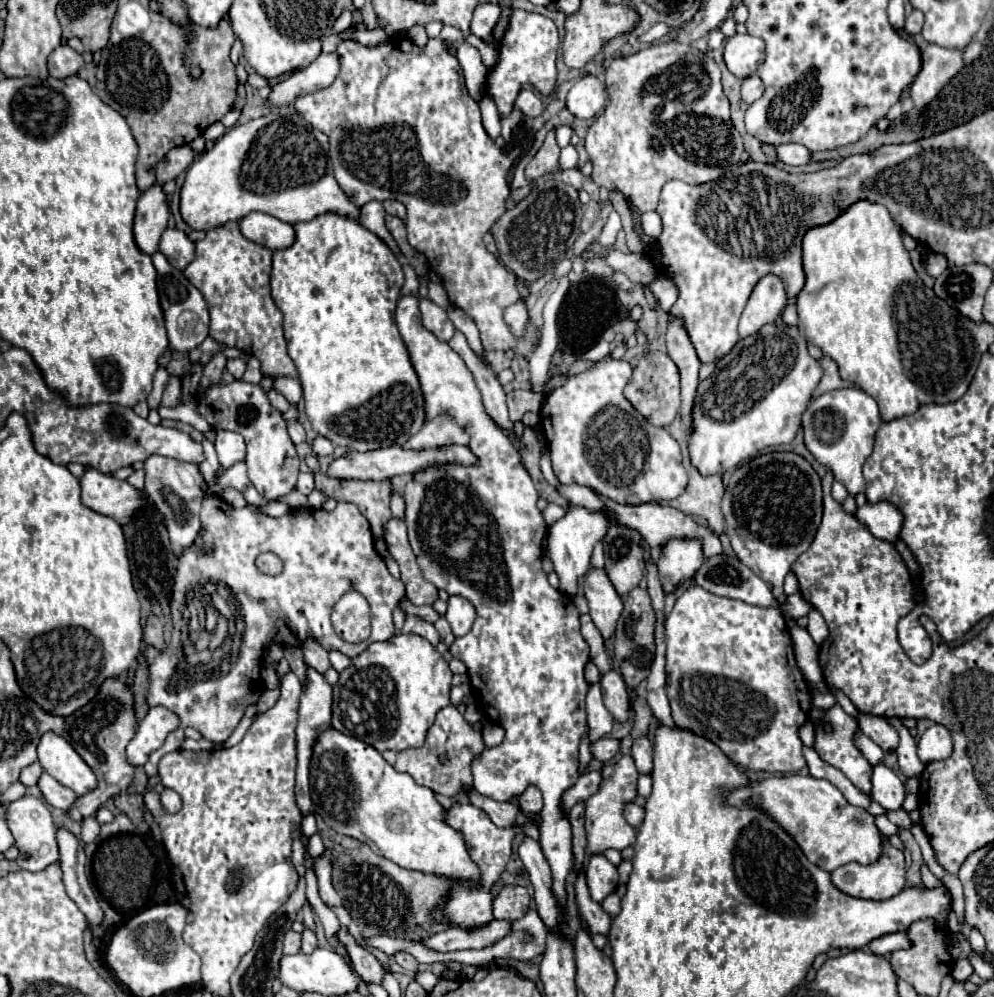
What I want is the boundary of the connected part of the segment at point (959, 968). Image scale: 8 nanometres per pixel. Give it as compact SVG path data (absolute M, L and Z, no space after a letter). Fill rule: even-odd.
M961 959L961 961L957 961L957 963L953 965L951 975L953 975L957 981L967 981L967 979L973 975L973 967L971 967L971 963L969 963L967 959Z

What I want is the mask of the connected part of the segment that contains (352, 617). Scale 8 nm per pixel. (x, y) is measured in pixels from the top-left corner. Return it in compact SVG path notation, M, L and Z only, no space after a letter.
M347 591L331 615L335 633L347 643L361 643L369 637L369 613L365 613L365 597L357 591Z

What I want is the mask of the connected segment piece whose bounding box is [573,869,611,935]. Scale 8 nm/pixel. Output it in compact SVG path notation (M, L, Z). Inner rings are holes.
M575 871L573 873L573 885L577 891L577 905L579 905L579 913L581 919L587 923L591 933L601 933L607 935L609 933L609 925L611 925L611 917L601 909L601 905L597 901L593 901L587 893L587 883L585 883L585 871Z

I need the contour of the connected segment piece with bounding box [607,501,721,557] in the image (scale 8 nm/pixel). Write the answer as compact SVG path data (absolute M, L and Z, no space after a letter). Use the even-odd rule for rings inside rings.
M607 501L607 505L611 505L611 509L615 509L615 513L619 513L619 521L623 521L625 527L631 527L635 531L639 531L643 535L643 539L651 545L651 547L663 547L669 539L699 539L703 543L703 555L705 557L713 557L721 555L721 543L719 537L715 533L711 533L707 527L699 525L697 521L693 521L693 517L681 513L679 509L667 507L667 505L659 505L659 503L651 503L651 505L615 505L615 501Z

